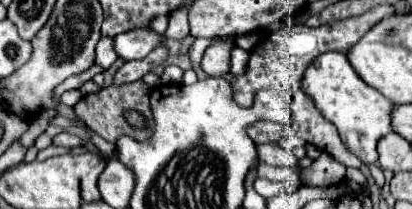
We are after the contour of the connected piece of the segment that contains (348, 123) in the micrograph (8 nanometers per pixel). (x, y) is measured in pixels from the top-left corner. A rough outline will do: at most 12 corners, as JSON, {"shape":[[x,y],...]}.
{"shape":[[323,53],[303,89],[349,151],[375,163],[395,103],[341,53]]}

